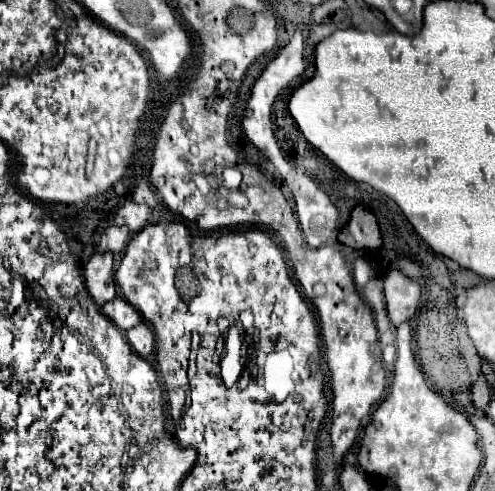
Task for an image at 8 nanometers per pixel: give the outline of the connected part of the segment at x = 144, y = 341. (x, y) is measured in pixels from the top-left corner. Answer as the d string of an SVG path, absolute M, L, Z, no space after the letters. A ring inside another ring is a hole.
M141 322L139 326L127 330L127 340L135 348L135 352L139 352L139 356L143 356L143 358L149 356L155 348L155 336L153 336L151 328L145 322Z

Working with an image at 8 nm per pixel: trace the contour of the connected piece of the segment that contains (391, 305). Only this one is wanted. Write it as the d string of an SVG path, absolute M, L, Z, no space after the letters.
M391 270L385 276L383 284L385 284L383 292L385 292L389 318L395 326L399 326L401 322L409 320L415 314L417 304L419 304L419 296L421 296L421 288L415 280L407 278L399 270Z

